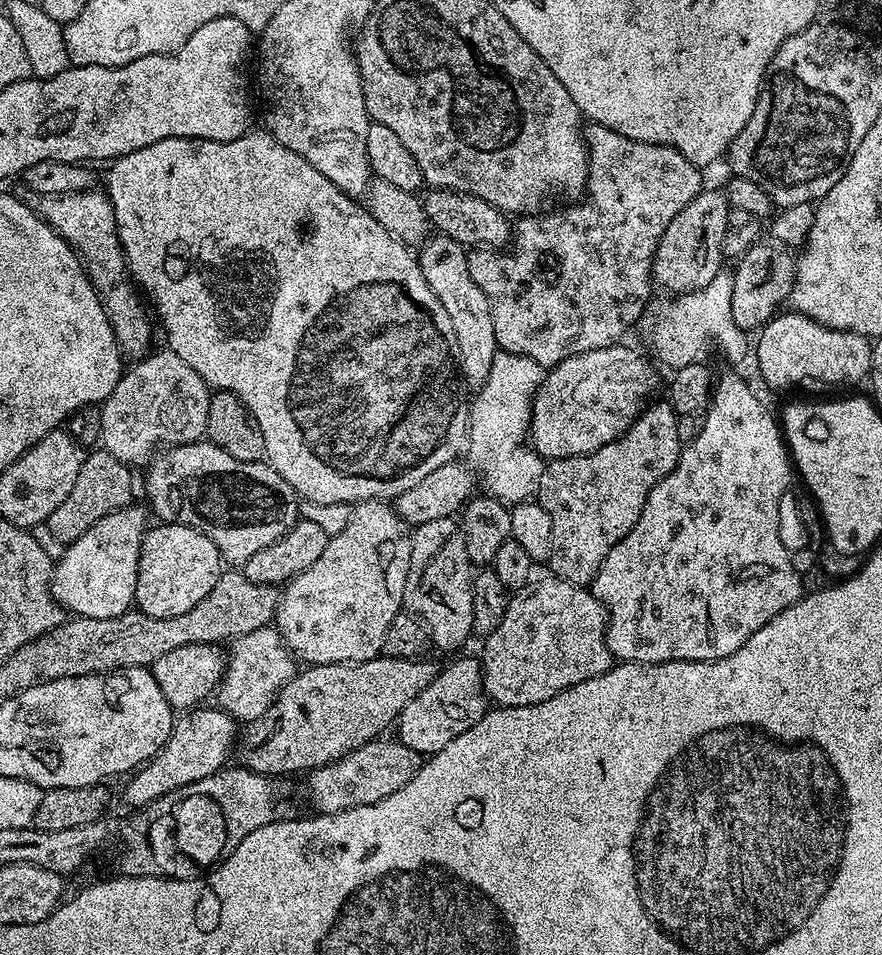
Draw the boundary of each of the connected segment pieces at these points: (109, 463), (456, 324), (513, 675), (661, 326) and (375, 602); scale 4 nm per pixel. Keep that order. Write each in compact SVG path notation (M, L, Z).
M103 450L89 451L82 462L82 470L78 470L78 478L74 478L70 494L66 494L58 510L54 510L54 514L50 514L46 521L50 534L67 546L86 534L94 522L106 518L106 514L114 514L119 508L129 507L133 503L132 472L133 469L114 458L114 454Z
M432 234L419 245L418 259L426 282L430 282L430 290L434 290L438 302L442 302L442 310L450 314L454 352L458 357L458 371L463 383L469 389L479 390L488 380L490 366L494 362L498 349L494 338L494 318L490 314L490 302L486 294L482 294L478 282L470 278L468 252L465 245L449 236Z
M545 574L541 580L529 580L525 588L519 589L509 599L506 614L502 614L502 622L498 622L483 644L484 691L493 705L502 708L534 706L538 702L546 702L554 698L556 692L578 686L578 682L586 682L586 678L598 678L598 674L606 674L606 670L610 670L614 663L612 651L608 648L608 609L604 603L587 587L571 584L551 574Z
M721 270L706 287L698 289L696 292L679 293L664 308L664 313L652 324L652 348L656 351L655 359L661 360L664 364L669 364L672 370L682 366L701 363L708 352L708 344L716 343L724 351L724 356L729 360L729 365L740 366L744 359L750 356L750 340L748 344L746 332L734 322L734 315L731 313L731 290L733 273L728 270Z
M387 499L361 500L353 507L350 522L346 522L342 534L328 537L328 545L322 550L318 562L283 585L274 627L288 649L301 661L305 660L305 665L353 664L373 660L383 653L386 630L390 630L390 622L394 622L404 608L412 533L413 529L394 511Z

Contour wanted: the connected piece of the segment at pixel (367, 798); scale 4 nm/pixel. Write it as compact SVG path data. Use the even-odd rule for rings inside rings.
M384 739L372 740L358 750L307 773L308 796L317 813L345 812L358 806L377 804L382 798L394 794L394 790L402 790L402 786L406 786L406 782L418 774L422 763L421 753L410 750L410 746L401 744L399 739Z

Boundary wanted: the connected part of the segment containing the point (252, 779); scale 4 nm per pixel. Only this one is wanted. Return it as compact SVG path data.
M225 766L190 785L200 792L212 792L216 800L224 800L224 812L228 812L229 838L239 838L258 830L258 826L272 824L276 820L290 820L297 815L296 788L291 779L279 776L263 776L243 766Z

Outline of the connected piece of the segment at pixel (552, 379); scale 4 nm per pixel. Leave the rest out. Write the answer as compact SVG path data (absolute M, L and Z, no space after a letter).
M623 343L611 344L609 348L599 348L598 350L586 350L582 354L574 354L562 362L551 365L547 369L544 381L540 384L540 389L536 392L536 397L532 400L532 422L530 425L530 444L536 453L545 461L557 460L558 458L570 458L571 456L588 456L594 450L614 442L621 434L640 417L640 413L646 407L646 401L653 395L652 391L656 388L656 372L652 369L653 361L647 360L644 356L639 356L632 348L623 348Z

